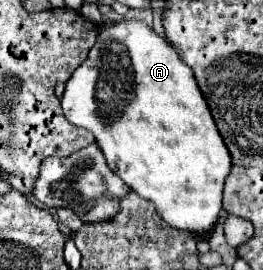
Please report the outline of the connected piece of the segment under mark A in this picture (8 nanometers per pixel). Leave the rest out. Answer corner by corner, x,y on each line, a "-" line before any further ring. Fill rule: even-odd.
122,20
98,34
86,62
66,82
62,108
74,126
82,126
94,134
108,166
130,190
152,202
160,218
172,228
206,236
218,224
224,210
224,182
232,170
232,156
214,124
194,74
180,60
178,52
144,22

